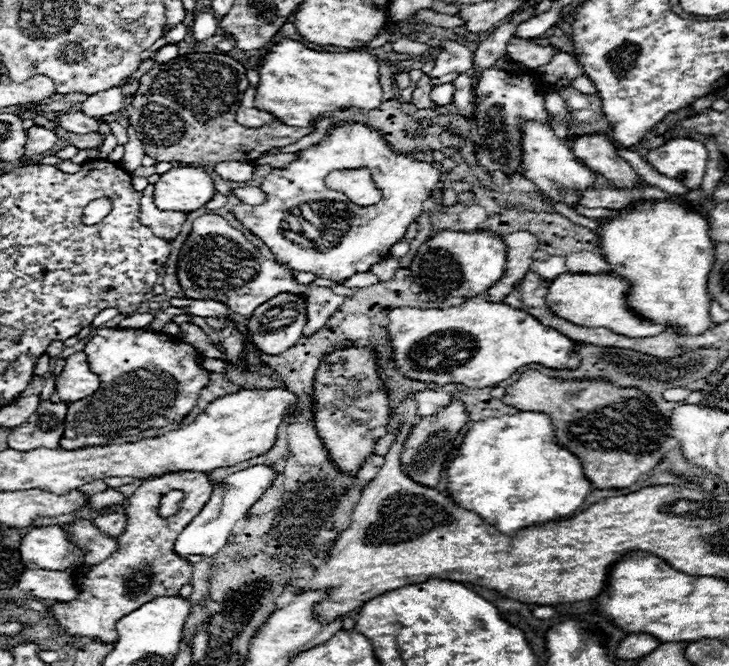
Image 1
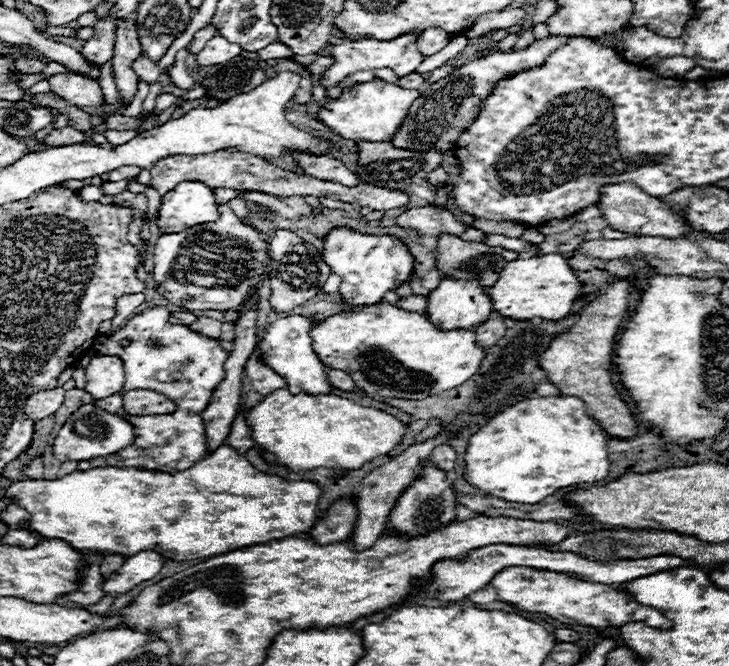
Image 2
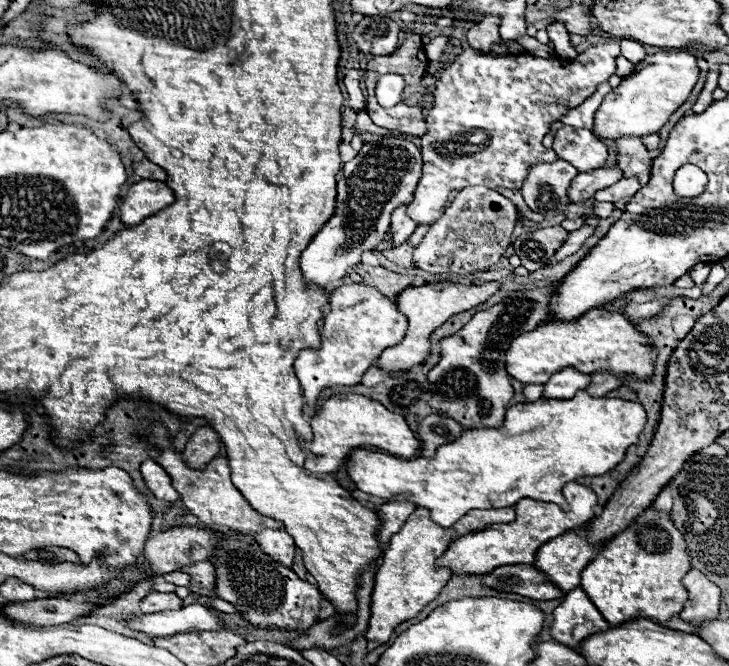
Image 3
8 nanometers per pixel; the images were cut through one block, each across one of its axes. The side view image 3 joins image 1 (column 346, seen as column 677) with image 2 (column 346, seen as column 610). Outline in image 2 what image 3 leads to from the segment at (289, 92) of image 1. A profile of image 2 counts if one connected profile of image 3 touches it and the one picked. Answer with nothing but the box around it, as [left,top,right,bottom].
[318,80,418,142]

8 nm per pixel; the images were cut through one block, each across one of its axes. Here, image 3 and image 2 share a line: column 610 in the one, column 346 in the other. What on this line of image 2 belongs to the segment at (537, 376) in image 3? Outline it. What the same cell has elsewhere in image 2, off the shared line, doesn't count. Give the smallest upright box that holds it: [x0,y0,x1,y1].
[310,302,486,400]

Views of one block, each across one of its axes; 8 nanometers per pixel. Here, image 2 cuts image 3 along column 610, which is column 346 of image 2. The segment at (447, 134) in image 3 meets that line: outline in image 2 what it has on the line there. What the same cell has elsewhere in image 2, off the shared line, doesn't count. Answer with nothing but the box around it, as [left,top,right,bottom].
[322,32,424,86]

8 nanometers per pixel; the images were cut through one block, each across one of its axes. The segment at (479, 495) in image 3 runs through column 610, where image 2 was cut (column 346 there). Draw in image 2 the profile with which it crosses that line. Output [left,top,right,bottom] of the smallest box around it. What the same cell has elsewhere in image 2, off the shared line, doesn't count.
[246,388,406,470]

